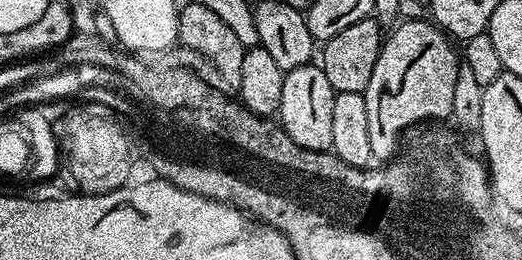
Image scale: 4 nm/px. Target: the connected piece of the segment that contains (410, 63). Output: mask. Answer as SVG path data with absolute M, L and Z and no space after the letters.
M428 19L401 20L393 30L390 36L388 33L384 37L378 60L371 70L370 81L363 93L367 102L367 131L371 138L371 154L377 162L392 161L398 155L397 143L400 142L401 135L405 136L414 126L444 121L451 110L451 102L455 99L459 52L458 49L457 52L453 49L454 41Z

